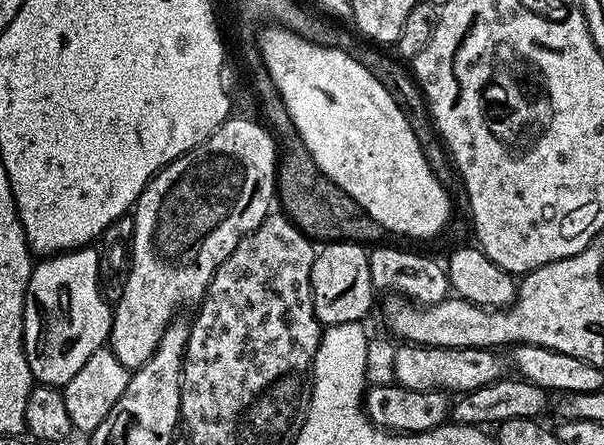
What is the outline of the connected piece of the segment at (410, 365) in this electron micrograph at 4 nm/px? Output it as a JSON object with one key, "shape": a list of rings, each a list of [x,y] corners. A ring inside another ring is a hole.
{"shape":[[[402,347],[397,350],[395,357],[394,377],[401,388],[410,391],[431,390],[438,373],[448,376],[448,385],[452,389],[464,389],[471,393],[486,388],[503,378],[502,363],[495,352],[485,348],[433,348],[426,350],[419,347]]]}

